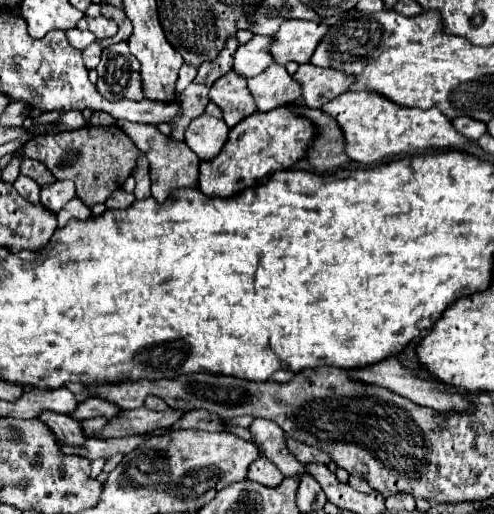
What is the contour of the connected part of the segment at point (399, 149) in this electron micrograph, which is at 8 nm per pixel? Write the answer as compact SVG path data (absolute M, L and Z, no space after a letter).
M347 90L341 96L333 98L331 102L323 104L321 110L337 120L345 140L345 154L361 164L373 164L393 156L423 154L431 150L463 148L469 144L469 140L465 140L459 132L455 132L451 122L437 108L429 110L405 108L373 92Z

